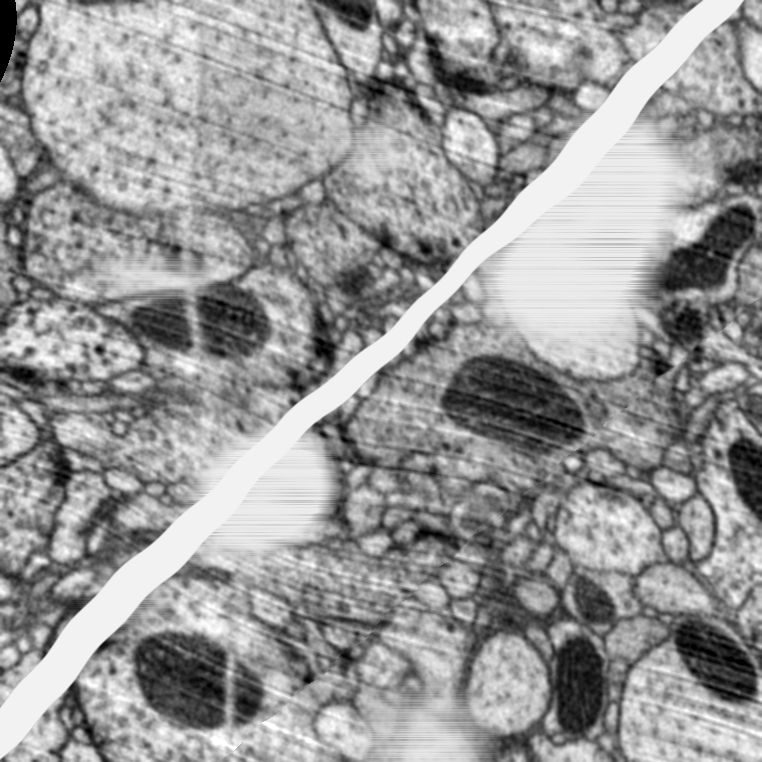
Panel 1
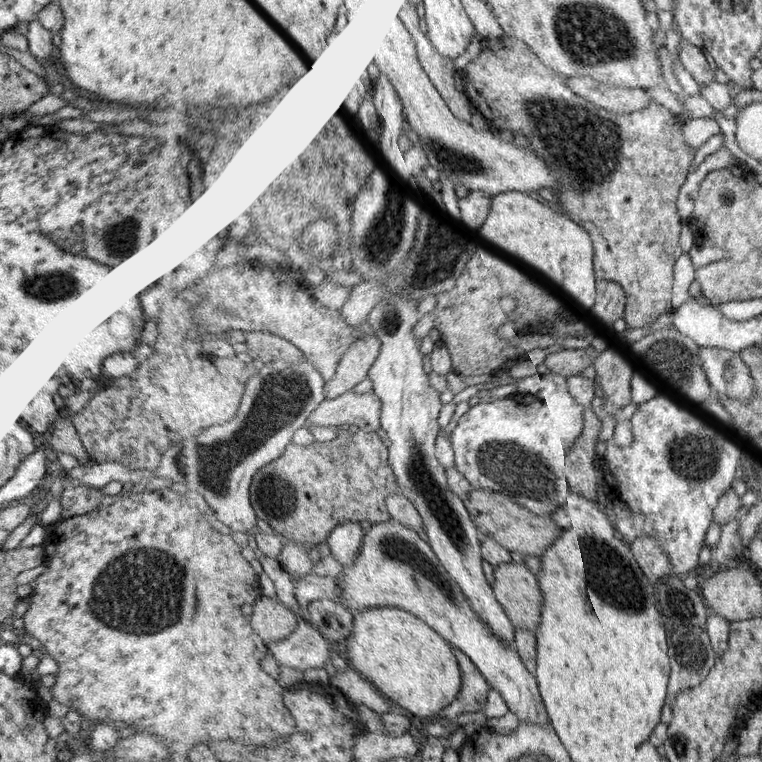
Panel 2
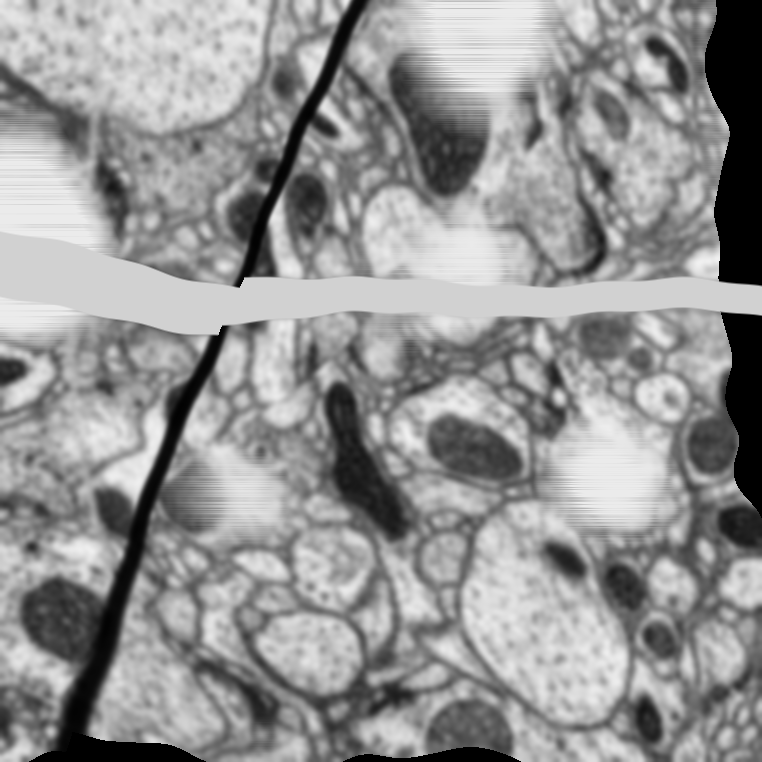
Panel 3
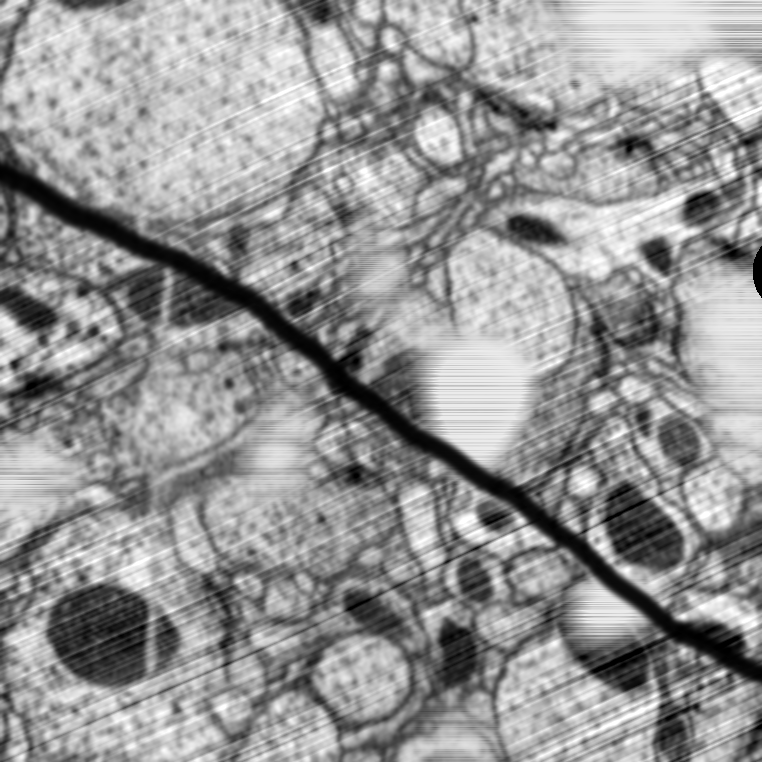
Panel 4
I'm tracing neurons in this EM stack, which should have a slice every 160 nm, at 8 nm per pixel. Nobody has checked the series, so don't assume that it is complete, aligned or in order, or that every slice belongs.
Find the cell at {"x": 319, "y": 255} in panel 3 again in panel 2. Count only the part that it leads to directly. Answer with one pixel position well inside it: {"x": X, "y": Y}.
{"x": 485, "y": 301}

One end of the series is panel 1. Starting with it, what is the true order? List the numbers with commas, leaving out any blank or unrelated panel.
1, 4, 2, 3

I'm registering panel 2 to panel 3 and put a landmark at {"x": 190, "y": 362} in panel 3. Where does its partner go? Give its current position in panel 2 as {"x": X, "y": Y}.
{"x": 285, "y": 339}

